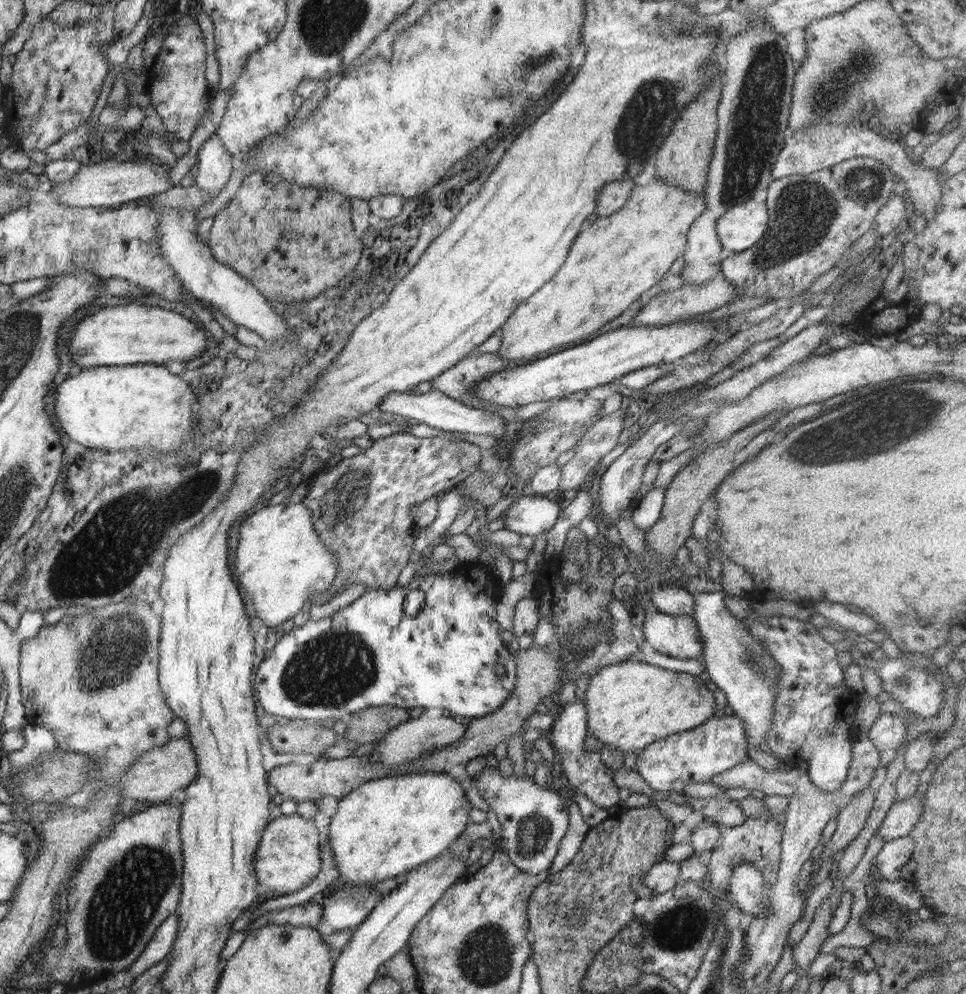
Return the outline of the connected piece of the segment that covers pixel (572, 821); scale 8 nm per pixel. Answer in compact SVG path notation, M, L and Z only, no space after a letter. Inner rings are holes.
M567 799L567 809L569 810L568 830L560 841L558 852L549 868L551 874L557 873L571 863L571 860L578 854L587 832L591 829L591 826L584 820L578 803Z

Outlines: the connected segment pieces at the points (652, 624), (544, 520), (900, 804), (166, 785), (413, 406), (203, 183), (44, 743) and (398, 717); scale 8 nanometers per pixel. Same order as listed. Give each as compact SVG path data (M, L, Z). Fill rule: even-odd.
M650 614L641 628L647 643L660 654L671 658L701 658L703 641L696 622L690 615Z
M519 487L510 491L514 498L501 516L504 529L519 535L534 536L549 531L563 510L559 496L529 495Z
M916 791L906 800L895 801L876 835L884 837L885 842L908 837L923 816L924 799L920 792Z
M187 738L171 739L164 746L140 756L134 766L121 776L120 798L147 799L153 803L163 803L173 796L174 790L184 789L198 776L197 750Z
M436 390L419 394L413 392L390 393L380 401L377 407L381 412L398 414L410 423L426 424L441 432L472 432L472 434L488 434L488 436L497 438L502 435L504 427L506 427L503 417L499 413L472 408L470 405L462 404Z
M216 134L198 148L198 174L194 184L208 196L208 201L218 197L229 182L235 159L226 152Z
M26 724L22 732L26 738L24 748L7 756L13 770L28 770L43 755L57 751L57 740L49 728L37 724Z
M394 706L370 707L351 714L348 729L344 737L350 742L363 745L367 743L378 743L395 726L406 722L409 718L409 711Z

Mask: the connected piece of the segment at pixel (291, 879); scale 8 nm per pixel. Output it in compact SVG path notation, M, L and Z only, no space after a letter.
M297 812L291 815L280 815L270 820L254 853L254 872L261 889L268 889L277 896L297 892L310 884L310 881L318 874L320 867L318 829L313 820L302 818Z

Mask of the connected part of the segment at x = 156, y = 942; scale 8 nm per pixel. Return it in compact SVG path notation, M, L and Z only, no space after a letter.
M170 915L160 927L156 929L153 938L148 946L142 951L140 958L133 964L127 972L134 974L135 978L148 970L151 966L162 962L169 956L172 950L176 935L178 934L179 916Z

